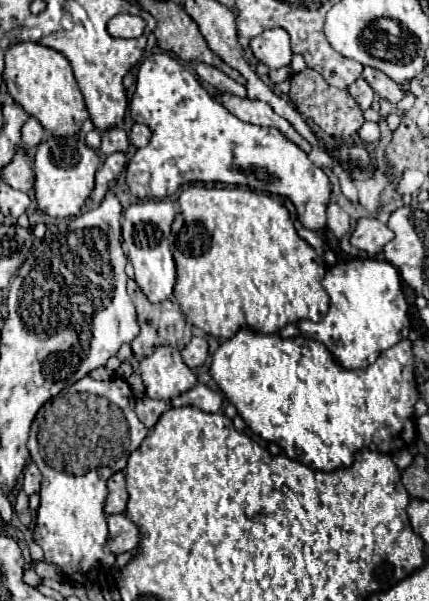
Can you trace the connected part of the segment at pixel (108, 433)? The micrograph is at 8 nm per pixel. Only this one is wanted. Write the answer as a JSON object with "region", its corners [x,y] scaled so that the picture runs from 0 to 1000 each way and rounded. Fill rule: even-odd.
{"region":[[[198,626],[170,642],[152,646],[142,656],[119,662],[86,686],[72,719],[68,719],[68,755],[72,765],[100,789],[96,799],[96,839],[86,845],[77,899],[100,912],[105,932],[133,938],[147,948],[147,958],[170,972],[203,972],[217,948],[240,955],[240,972],[268,972],[273,955],[254,955],[268,942],[273,922],[245,915],[245,902],[254,902],[245,832],[249,832],[249,799],[268,785],[282,785],[296,775],[296,762],[305,752],[324,745],[347,715],[315,692],[315,659],[301,639],[287,629],[263,629],[249,636],[217,632]]]}

